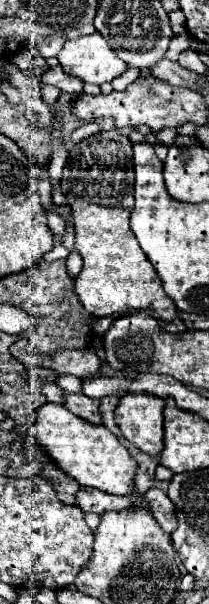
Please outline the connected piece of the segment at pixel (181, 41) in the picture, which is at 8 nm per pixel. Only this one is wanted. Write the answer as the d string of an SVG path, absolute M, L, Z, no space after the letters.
M188 32L176 34L176 36L172 38L172 42L170 42L170 48L168 48L168 52L166 52L166 58L170 58L170 60L178 60L178 54L184 52L184 50L188 50L190 44L192 44L192 38L190 38Z

